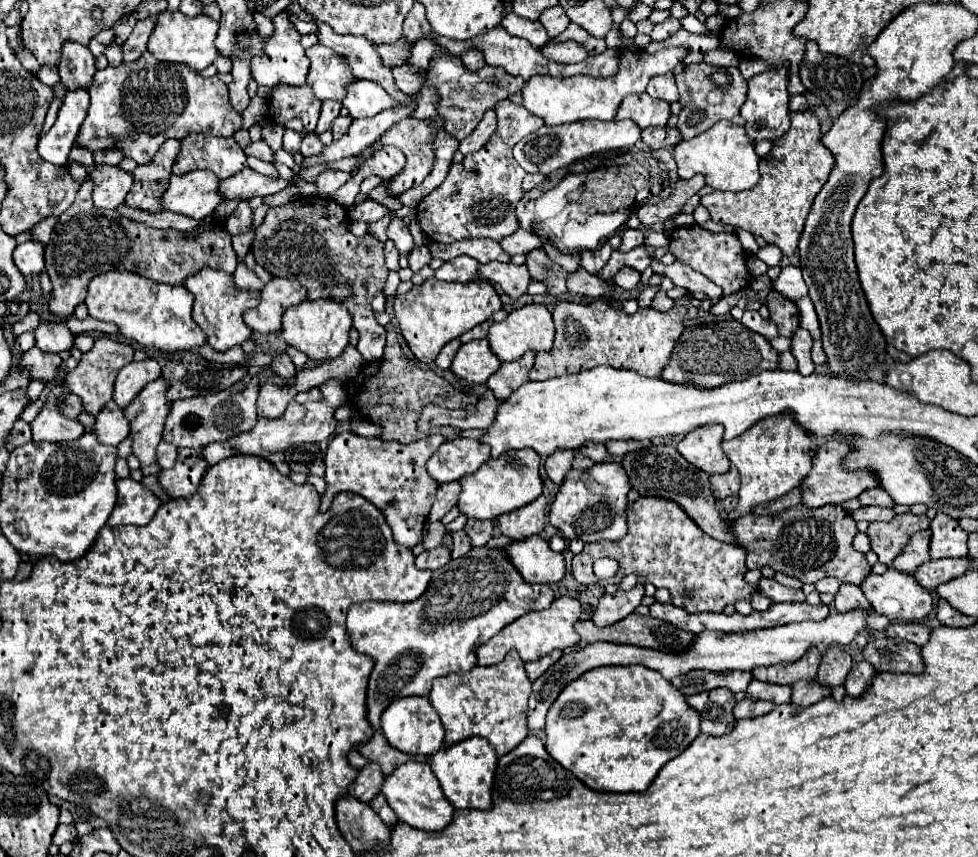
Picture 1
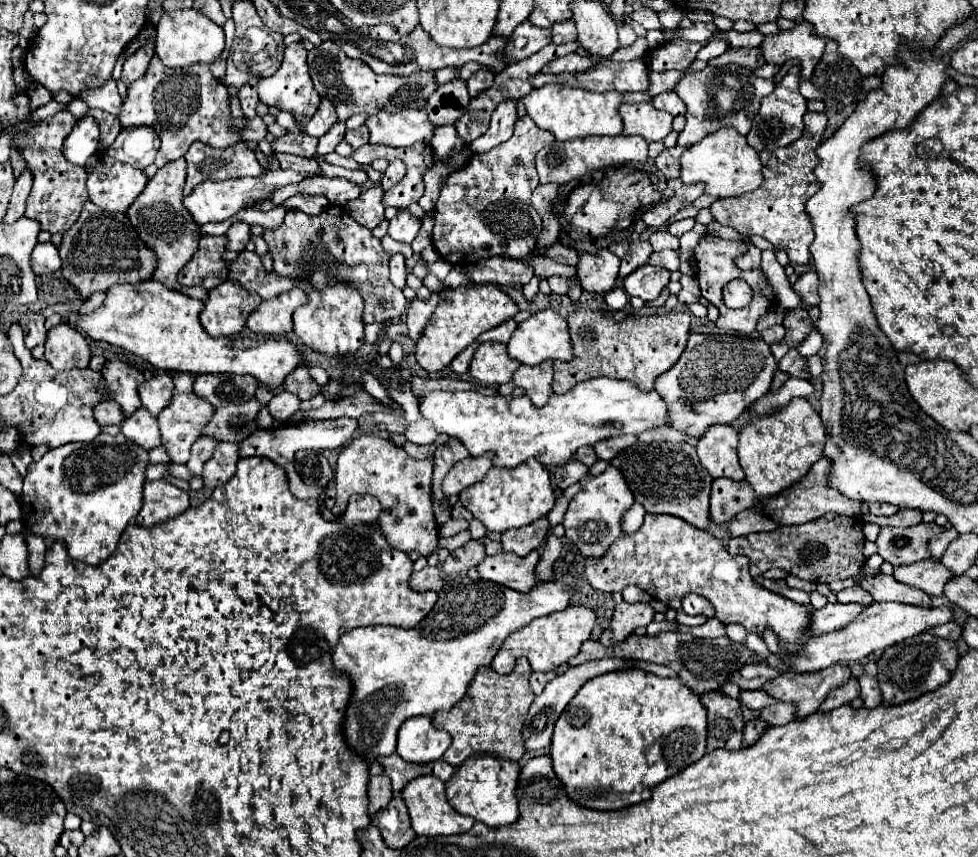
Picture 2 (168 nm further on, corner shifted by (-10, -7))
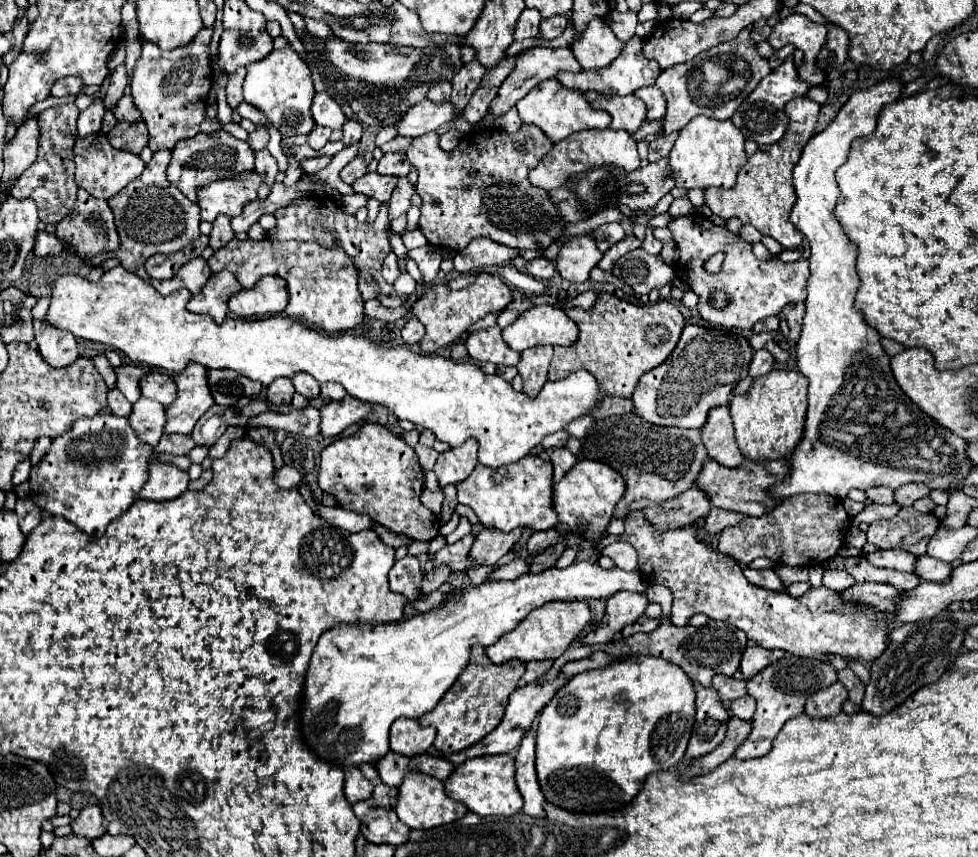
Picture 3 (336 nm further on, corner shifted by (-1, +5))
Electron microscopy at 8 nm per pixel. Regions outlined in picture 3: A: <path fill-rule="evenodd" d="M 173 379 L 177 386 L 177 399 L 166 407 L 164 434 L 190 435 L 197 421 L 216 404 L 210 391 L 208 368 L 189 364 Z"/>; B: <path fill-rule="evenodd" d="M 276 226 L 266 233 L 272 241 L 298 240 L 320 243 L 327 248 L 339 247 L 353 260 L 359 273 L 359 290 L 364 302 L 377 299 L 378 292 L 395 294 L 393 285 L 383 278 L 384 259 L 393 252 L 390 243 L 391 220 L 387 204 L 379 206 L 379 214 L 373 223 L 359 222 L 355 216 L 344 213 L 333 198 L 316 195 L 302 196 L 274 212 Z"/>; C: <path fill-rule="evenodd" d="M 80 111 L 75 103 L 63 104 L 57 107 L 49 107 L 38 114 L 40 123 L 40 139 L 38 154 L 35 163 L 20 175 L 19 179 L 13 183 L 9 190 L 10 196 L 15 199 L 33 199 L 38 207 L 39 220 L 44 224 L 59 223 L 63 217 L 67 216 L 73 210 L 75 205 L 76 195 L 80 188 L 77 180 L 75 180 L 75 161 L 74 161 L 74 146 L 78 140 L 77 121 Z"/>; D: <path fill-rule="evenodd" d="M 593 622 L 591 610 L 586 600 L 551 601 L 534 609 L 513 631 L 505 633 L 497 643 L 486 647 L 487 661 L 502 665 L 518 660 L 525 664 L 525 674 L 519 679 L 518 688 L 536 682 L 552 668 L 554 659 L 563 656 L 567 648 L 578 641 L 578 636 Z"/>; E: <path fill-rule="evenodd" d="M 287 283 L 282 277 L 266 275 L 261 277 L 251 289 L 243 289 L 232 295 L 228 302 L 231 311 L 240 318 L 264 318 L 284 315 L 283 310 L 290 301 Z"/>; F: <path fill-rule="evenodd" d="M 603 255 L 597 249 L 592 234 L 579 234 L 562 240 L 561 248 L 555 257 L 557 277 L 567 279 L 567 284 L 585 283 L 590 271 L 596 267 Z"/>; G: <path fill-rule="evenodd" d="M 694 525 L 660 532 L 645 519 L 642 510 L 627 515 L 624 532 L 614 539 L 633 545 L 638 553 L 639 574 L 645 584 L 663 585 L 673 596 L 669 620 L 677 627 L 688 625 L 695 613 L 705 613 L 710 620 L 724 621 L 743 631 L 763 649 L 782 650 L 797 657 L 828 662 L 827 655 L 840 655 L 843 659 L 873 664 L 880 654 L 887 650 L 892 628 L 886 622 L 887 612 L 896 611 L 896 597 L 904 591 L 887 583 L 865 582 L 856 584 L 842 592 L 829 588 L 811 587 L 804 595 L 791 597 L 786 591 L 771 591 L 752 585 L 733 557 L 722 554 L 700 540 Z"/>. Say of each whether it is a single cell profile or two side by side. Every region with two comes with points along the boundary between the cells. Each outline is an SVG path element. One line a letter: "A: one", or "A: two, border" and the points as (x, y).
A: one
B: one
C: one
D: two, border (553, 660), (531, 660), (525, 664)
E: one
F: one
G: two, border (842, 592), (841, 594), (847, 599), (862, 601), (886, 612)

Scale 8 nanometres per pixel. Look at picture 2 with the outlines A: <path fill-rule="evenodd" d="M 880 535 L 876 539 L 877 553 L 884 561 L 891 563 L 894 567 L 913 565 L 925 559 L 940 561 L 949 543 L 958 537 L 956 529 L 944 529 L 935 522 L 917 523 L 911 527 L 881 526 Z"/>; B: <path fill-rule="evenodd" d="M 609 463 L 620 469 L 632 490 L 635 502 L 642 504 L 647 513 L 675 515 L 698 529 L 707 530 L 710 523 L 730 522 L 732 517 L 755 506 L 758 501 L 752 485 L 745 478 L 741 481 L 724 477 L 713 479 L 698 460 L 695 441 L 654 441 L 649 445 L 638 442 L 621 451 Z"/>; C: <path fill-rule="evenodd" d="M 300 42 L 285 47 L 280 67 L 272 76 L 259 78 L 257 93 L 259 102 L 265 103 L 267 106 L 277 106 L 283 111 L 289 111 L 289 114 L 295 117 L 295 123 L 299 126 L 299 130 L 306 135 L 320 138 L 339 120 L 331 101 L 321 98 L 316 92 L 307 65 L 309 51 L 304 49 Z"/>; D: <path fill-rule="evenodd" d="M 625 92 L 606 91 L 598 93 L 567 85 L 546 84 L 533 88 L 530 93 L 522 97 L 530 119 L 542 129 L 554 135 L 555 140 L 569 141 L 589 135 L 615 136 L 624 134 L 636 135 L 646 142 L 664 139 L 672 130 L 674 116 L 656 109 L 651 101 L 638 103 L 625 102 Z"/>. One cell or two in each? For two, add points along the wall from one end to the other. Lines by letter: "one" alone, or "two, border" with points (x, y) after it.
A: two, border (945, 530), (933, 535), (927, 541), (926, 548), (929, 558)
B: two, border (713, 479), (709, 495), (709, 516), (713, 522)
C: two, border (321, 98), (315, 111), (299, 126)
D: two, border (624, 101), (618, 110), (622, 121), (622, 133)

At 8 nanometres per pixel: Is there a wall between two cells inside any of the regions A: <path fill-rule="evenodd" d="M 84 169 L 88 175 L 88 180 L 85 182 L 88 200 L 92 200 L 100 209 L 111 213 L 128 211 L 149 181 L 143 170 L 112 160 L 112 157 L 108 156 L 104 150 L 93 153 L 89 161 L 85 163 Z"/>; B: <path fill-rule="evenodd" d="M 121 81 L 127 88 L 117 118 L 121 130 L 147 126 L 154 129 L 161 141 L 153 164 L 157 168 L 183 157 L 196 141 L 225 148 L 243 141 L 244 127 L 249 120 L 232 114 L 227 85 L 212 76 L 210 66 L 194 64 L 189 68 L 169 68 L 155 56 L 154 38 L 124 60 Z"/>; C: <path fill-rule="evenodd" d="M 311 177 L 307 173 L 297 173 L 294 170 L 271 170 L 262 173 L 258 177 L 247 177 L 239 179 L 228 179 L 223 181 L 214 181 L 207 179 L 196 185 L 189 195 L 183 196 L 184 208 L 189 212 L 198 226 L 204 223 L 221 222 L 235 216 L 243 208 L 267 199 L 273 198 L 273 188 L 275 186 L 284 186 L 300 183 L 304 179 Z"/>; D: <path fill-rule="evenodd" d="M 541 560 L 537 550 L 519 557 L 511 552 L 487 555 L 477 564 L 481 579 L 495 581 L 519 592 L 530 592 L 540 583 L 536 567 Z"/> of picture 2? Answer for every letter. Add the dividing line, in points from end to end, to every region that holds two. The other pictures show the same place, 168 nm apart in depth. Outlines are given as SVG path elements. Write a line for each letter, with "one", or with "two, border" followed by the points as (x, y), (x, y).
A: one
B: two, border (154, 55), (148, 63), (145, 72), (128, 86)
C: one
D: one

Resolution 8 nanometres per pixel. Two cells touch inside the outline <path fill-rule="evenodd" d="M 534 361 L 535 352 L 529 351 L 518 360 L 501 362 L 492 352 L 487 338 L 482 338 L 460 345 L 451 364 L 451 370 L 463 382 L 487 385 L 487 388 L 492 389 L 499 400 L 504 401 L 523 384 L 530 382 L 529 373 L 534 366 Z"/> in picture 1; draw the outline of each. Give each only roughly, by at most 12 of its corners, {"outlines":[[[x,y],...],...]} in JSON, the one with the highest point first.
{"outlines":[[[487,338],[460,345],[451,370],[485,385],[503,362]],[[535,352],[506,361],[485,385],[499,400],[530,382]]]}

